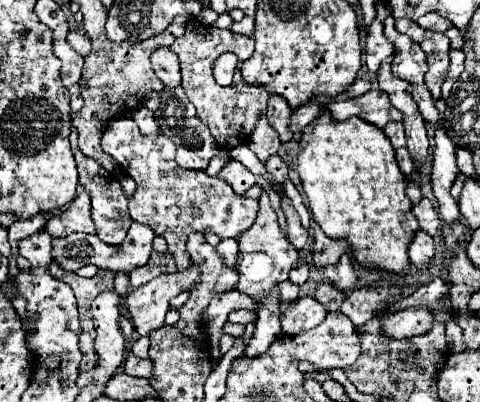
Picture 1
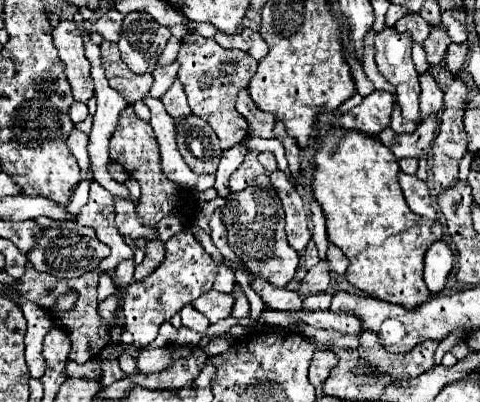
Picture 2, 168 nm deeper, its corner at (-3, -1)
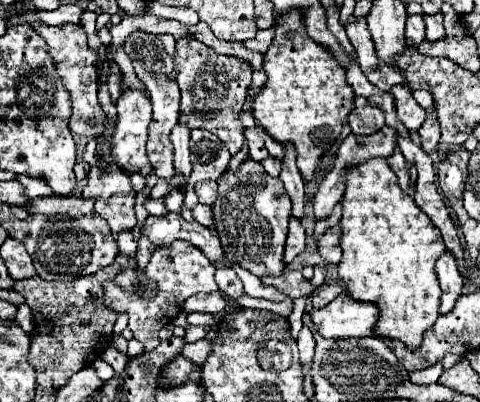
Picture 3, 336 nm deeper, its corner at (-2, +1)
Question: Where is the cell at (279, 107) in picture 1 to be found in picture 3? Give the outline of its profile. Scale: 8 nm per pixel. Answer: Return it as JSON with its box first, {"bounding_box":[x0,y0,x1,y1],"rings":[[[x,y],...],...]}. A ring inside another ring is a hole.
{"bounding_box":[280,146,306,220],"rings":[[[284,146],[286,150],[286,158],[282,162],[282,174],[280,180],[284,182],[284,188],[292,200],[292,216],[302,220],[304,216],[304,204],[306,204],[306,196],[304,196],[304,180],[300,176],[300,170],[296,168],[296,150],[294,146]]]}

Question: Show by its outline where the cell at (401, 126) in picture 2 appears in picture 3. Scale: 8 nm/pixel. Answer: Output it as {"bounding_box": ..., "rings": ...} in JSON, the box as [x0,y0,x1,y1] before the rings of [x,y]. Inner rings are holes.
{"bounding_box":[392,86,426,130],"rings":[[[408,86],[392,88],[392,96],[394,96],[394,104],[396,104],[396,112],[400,116],[400,122],[408,130],[418,130],[426,120],[426,110],[414,100],[412,90]]]}

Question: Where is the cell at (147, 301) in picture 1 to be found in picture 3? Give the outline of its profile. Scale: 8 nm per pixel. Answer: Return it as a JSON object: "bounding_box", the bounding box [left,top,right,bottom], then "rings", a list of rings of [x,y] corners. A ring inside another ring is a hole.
{"bounding_box":[104,240,218,350],"rings":[[[176,240],[168,246],[158,246],[152,252],[146,268],[124,268],[114,280],[106,280],[104,286],[104,304],[114,312],[128,314],[128,328],[134,338],[144,344],[146,350],[154,350],[160,344],[158,332],[170,324],[184,308],[184,302],[198,292],[216,292],[218,284],[214,282],[212,262],[196,248],[184,240]]]}

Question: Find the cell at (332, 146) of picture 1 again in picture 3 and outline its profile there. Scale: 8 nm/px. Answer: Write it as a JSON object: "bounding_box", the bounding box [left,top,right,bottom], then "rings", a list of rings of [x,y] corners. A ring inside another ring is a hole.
{"bounding_box":[338,158,444,350],"rings":[[[372,158],[348,170],[342,206],[340,244],[344,254],[338,274],[346,284],[348,296],[378,306],[376,336],[400,340],[406,348],[418,350],[424,330],[436,322],[440,308],[442,290],[434,270],[436,260],[444,252],[440,232],[416,208],[412,196],[402,192],[384,158]]]}

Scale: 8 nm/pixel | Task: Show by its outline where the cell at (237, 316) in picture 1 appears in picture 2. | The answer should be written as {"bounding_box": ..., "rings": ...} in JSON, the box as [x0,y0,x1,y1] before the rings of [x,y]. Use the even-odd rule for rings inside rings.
{"bounding_box":[231,288,249,320],"rings":[[[235,288],[233,294],[237,296],[237,302],[235,302],[235,306],[233,306],[233,314],[231,314],[231,316],[237,318],[237,320],[247,318],[247,316],[249,316],[249,302],[247,302],[245,294],[243,294],[239,288]]]}

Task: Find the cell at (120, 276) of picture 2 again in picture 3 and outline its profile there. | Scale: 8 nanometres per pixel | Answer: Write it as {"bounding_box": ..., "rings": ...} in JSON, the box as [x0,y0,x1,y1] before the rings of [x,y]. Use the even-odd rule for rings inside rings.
{"bounding_box":[116,230,136,256],"rings":[[[124,230],[116,242],[118,242],[118,248],[120,248],[122,254],[126,254],[126,256],[134,256],[136,254],[136,240],[134,240],[130,230]]]}

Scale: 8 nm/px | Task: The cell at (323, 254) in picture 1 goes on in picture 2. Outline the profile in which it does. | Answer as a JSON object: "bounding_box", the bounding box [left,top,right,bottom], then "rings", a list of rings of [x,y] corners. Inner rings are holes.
{"bounding_box":[299,260,331,296],"rings":[[[319,260],[319,264],[315,268],[311,268],[307,272],[307,276],[303,278],[303,282],[299,284],[299,292],[303,292],[303,296],[325,292],[327,286],[329,286],[329,280],[331,280],[329,262],[327,260]]]}

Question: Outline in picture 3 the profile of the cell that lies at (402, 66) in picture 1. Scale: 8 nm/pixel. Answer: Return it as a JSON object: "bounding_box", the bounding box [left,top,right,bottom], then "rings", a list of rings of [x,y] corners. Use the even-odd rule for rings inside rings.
{"bounding_box":[418,114,440,154],"rings":[[[428,114],[428,120],[420,126],[418,134],[420,134],[420,140],[422,140],[420,142],[422,150],[426,154],[432,154],[438,146],[438,140],[440,140],[440,126],[438,126],[438,120],[436,120],[434,114]]]}

